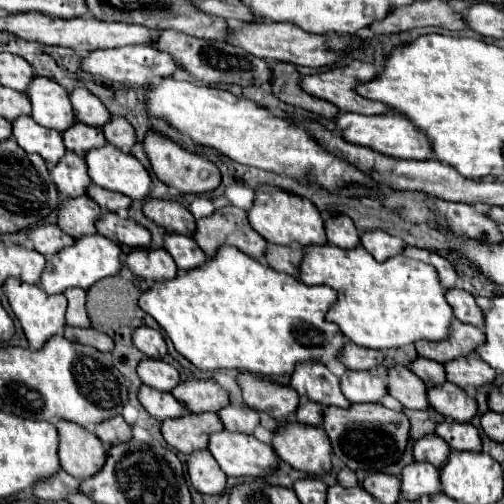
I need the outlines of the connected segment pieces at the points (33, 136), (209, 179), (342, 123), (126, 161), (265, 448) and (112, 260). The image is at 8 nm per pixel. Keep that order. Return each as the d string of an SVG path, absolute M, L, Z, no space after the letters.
M30 115L12 121L12 137L22 149L26 149L26 153L38 153L50 165L58 163L66 153L62 135L54 129L44 129L42 125L36 125Z
M148 131L142 145L144 145L144 153L150 159L152 171L168 187L178 189L180 193L208 193L220 185L220 169L212 161L206 161L206 159L198 157L196 153L186 151L184 147L180 147L178 143L174 143L166 135L156 133L156 131Z
M340 113L336 117L338 129L344 133L344 139L362 147L370 147L374 151L380 151L386 157L392 159L434 159L432 147L428 141L424 141L424 133L420 129L412 127L410 121L404 115L386 113L386 115L356 115L356 113Z
M104 145L90 149L84 159L88 165L88 175L96 185L112 191L116 189L136 201L148 197L152 185L150 175L132 153Z
M212 433L208 451L228 477L262 477L276 467L274 449L246 433Z
M84 235L80 239L74 241L74 245L60 249L58 253L54 253L52 257L46 257L48 265L44 267L44 273L38 281L38 285L46 291L46 293L64 293L68 287L80 287L80 289L88 289L92 287L96 281L110 277L114 273L120 271L120 247L118 243L110 241L104 235Z

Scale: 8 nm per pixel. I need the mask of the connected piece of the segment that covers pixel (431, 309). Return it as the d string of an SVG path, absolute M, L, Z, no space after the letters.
M330 243L316 245L304 249L300 281L336 289L338 297L326 313L326 321L336 323L352 343L368 349L382 351L404 347L418 339L442 341L448 337L454 319L452 307L444 299L444 287L440 285L436 269L406 255L396 255L378 263L364 247L348 251Z

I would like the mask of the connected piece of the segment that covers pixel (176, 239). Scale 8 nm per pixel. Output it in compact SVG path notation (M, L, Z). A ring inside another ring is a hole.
M170 233L164 237L164 249L172 255L180 271L188 271L194 267L200 267L206 261L204 251L196 245L196 241L188 235Z

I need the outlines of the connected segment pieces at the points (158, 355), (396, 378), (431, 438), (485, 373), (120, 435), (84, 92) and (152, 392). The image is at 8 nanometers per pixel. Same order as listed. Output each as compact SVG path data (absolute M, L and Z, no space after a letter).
M138 327L136 331L132 331L132 341L150 359L162 359L166 355L166 341L156 329Z
M394 365L388 369L388 393L406 409L426 409L426 385L408 367Z
M424 435L418 441L414 441L412 453L416 461L428 461L434 467L442 467L444 459L448 457L448 443L444 439L440 439L438 435Z
M470 353L470 357L458 357L456 361L444 363L446 381L456 383L460 387L480 387L494 381L496 371L486 365L478 355Z
M112 417L112 421L102 421L100 425L96 425L94 433L96 437L100 437L104 445L120 445L132 439L130 425L122 417Z
M84 87L74 89L70 93L70 101L72 101L72 107L74 107L74 117L80 123L86 123L86 125L92 125L92 127L102 127L112 117L108 113L108 109L102 105L102 101Z
M140 385L138 401L158 421L164 421L170 417L174 419L174 417L180 417L184 413L184 407L172 397L172 393L158 391L158 389L152 389L148 385Z

